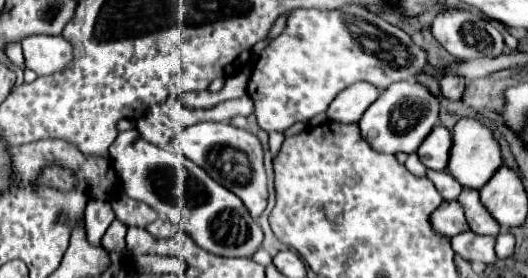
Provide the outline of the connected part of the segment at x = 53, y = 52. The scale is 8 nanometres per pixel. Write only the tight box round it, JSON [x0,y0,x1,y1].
[21,35,73,75]

